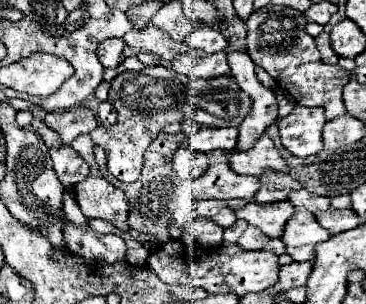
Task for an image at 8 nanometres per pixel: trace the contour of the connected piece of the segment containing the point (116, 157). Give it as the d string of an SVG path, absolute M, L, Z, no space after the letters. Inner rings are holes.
M146 66L138 72L126 70L118 74L108 92L108 102L118 112L118 122L112 126L98 126L90 132L92 140L106 150L108 170L120 182L136 182L142 164L144 150L170 122L184 122L186 118L196 118L198 126L238 126L250 110L250 98L242 94L234 76L216 78L186 78L166 66Z

